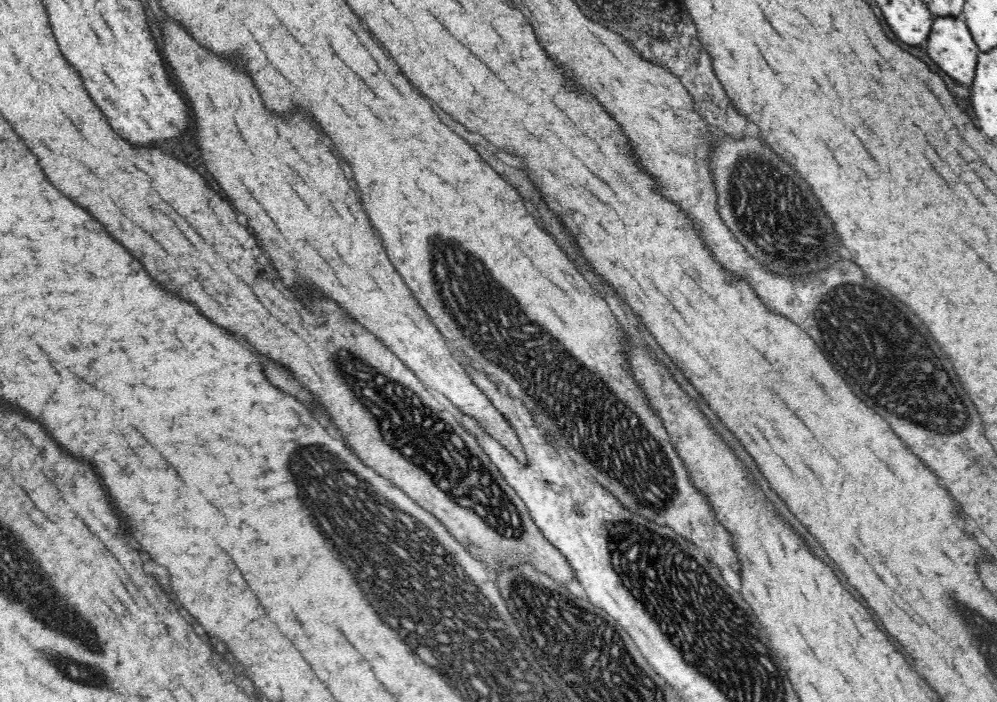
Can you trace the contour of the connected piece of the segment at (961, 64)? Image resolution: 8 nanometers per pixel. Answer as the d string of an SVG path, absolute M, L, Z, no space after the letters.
M933 17L931 31L926 44L924 44L924 50L940 66L940 70L944 70L956 82L960 82L962 86L972 86L980 50L963 17Z

